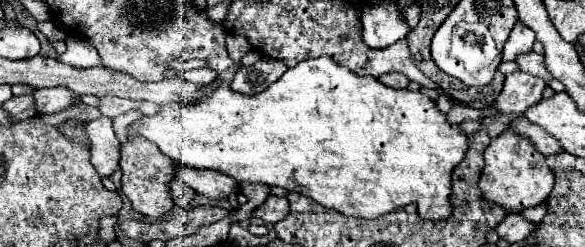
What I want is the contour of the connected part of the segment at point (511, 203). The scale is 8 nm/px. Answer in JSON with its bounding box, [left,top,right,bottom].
[479,130,555,214]

